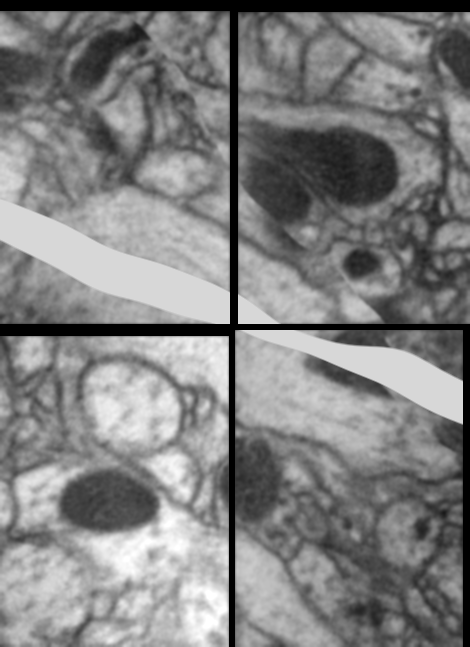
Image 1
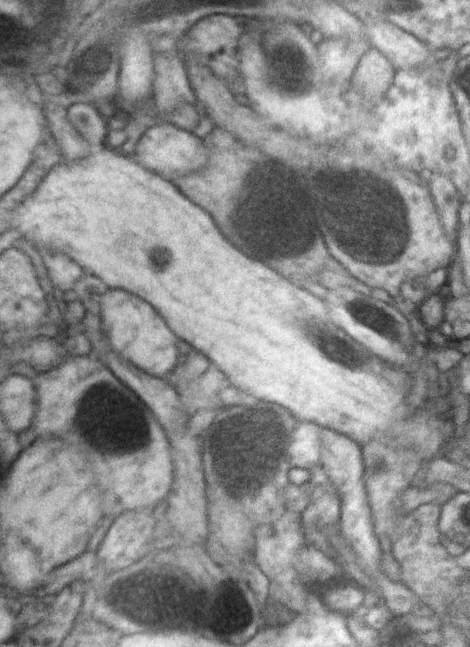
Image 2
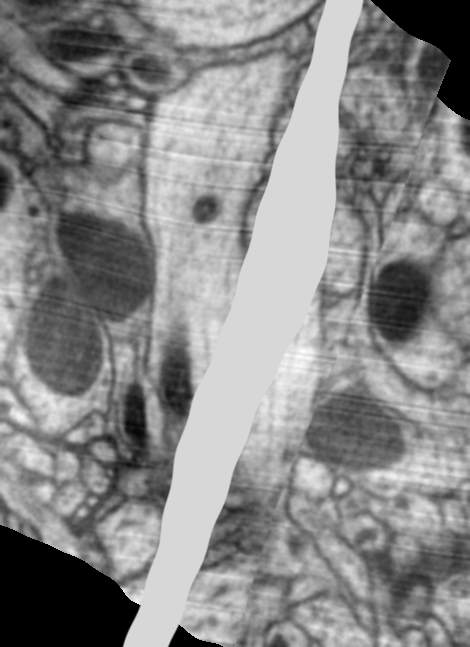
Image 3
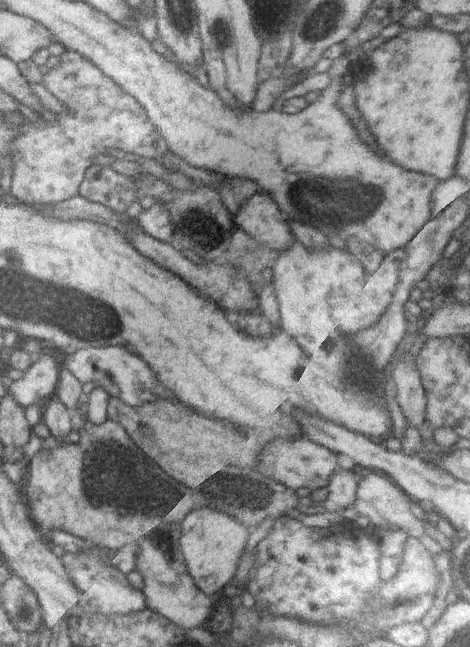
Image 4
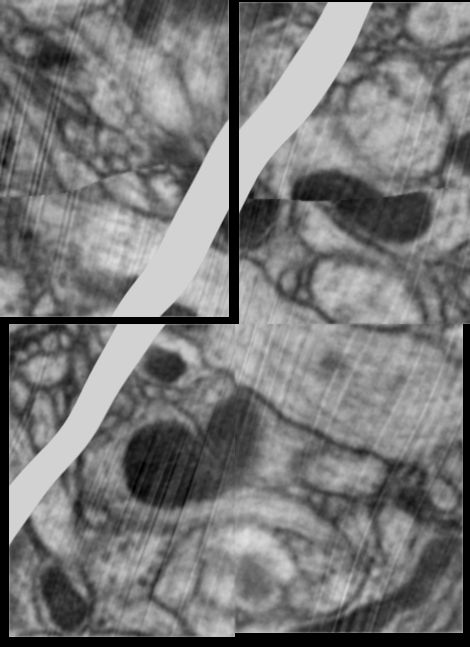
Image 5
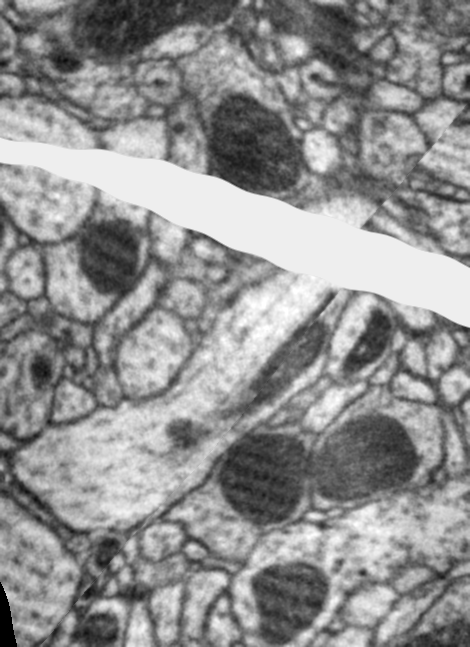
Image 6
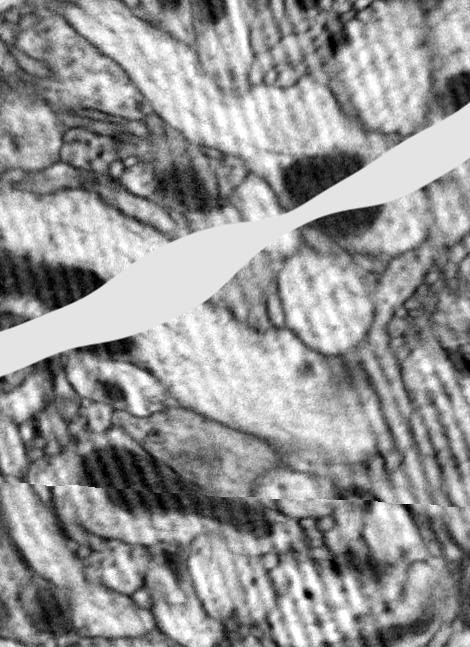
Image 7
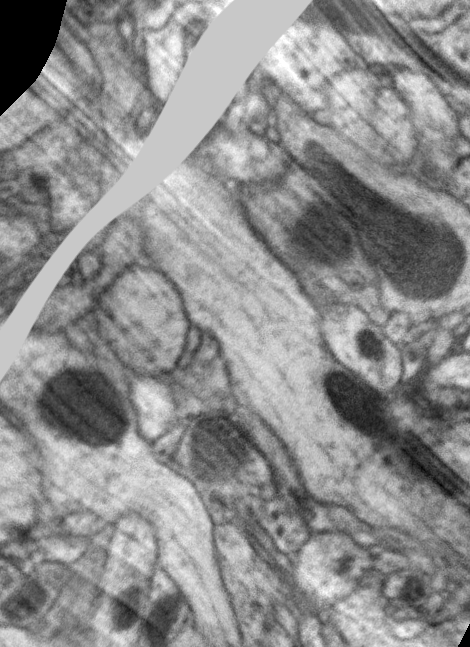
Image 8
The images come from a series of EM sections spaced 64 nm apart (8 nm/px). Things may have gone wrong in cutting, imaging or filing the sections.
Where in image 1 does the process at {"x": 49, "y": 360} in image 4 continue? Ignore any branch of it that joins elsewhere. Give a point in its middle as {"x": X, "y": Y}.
{"x": 459, "y": 235}

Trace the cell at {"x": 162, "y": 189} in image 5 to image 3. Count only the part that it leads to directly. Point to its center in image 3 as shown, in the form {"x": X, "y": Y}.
{"x": 312, "y": 477}

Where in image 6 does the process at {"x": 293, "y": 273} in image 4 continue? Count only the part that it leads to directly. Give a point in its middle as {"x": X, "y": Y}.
{"x": 150, "y": 359}

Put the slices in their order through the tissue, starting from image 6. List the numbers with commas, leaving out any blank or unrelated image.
6, 3, 2, 5, 1, 8, 7, 4

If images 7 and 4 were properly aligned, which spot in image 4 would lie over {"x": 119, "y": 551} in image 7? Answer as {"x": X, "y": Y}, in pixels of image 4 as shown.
{"x": 89, "y": 554}

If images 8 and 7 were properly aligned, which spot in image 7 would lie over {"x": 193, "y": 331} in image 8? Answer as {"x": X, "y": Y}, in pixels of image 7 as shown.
{"x": 278, "y": 322}

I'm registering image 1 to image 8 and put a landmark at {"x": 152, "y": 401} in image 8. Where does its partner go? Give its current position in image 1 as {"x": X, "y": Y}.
{"x": 173, "y": 472}

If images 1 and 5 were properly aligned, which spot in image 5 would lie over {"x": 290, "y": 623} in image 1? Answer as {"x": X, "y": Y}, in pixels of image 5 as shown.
{"x": 127, "y": 50}

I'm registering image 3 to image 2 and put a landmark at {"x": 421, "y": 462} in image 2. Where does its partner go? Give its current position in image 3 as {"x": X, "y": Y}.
{"x": 270, "y": 575}

